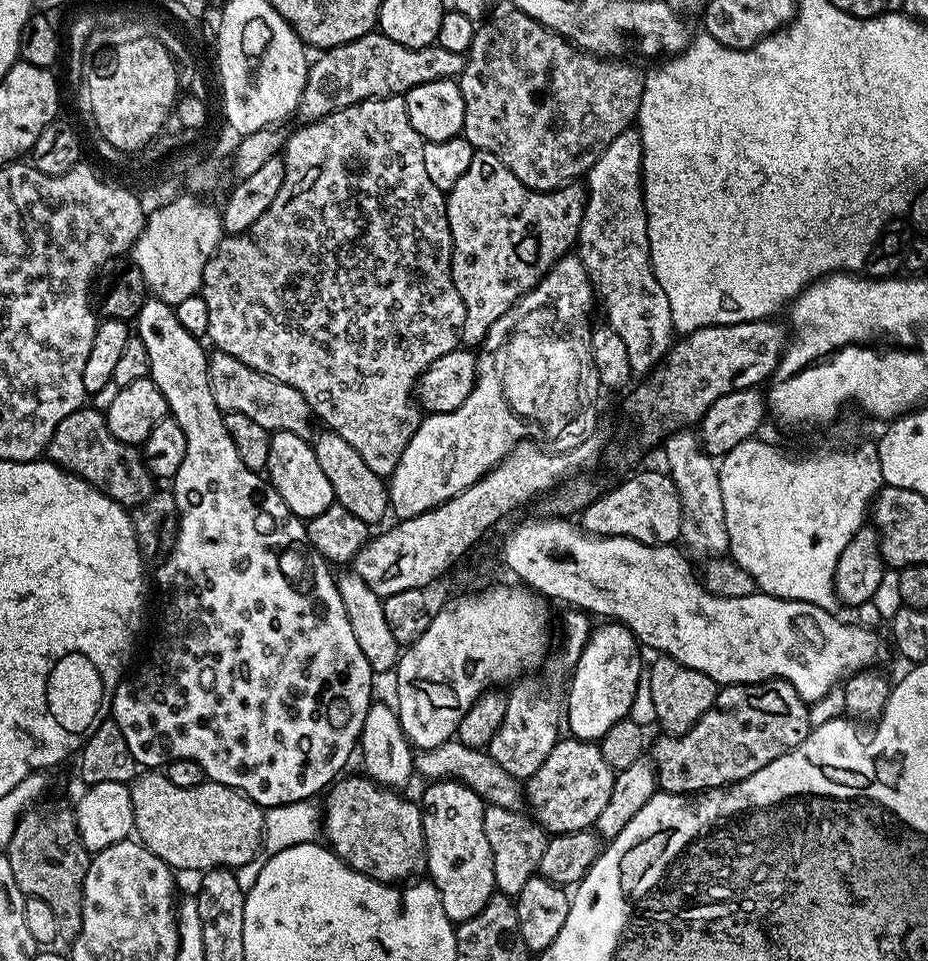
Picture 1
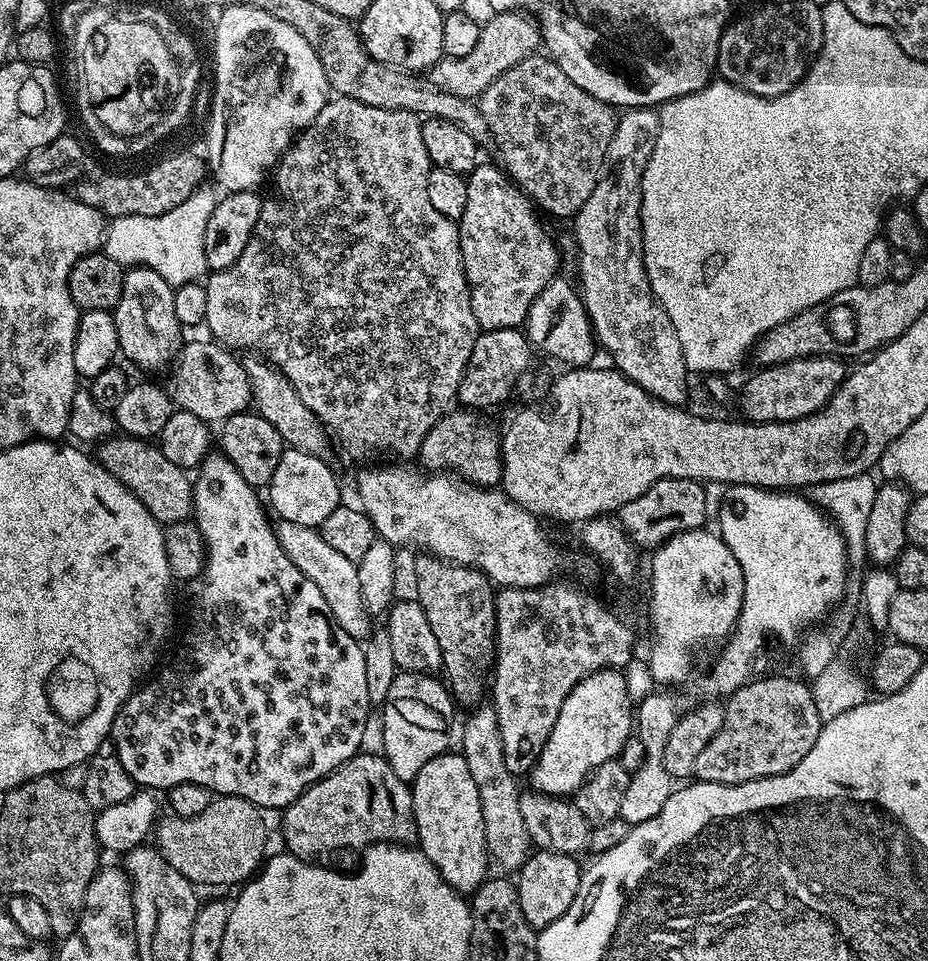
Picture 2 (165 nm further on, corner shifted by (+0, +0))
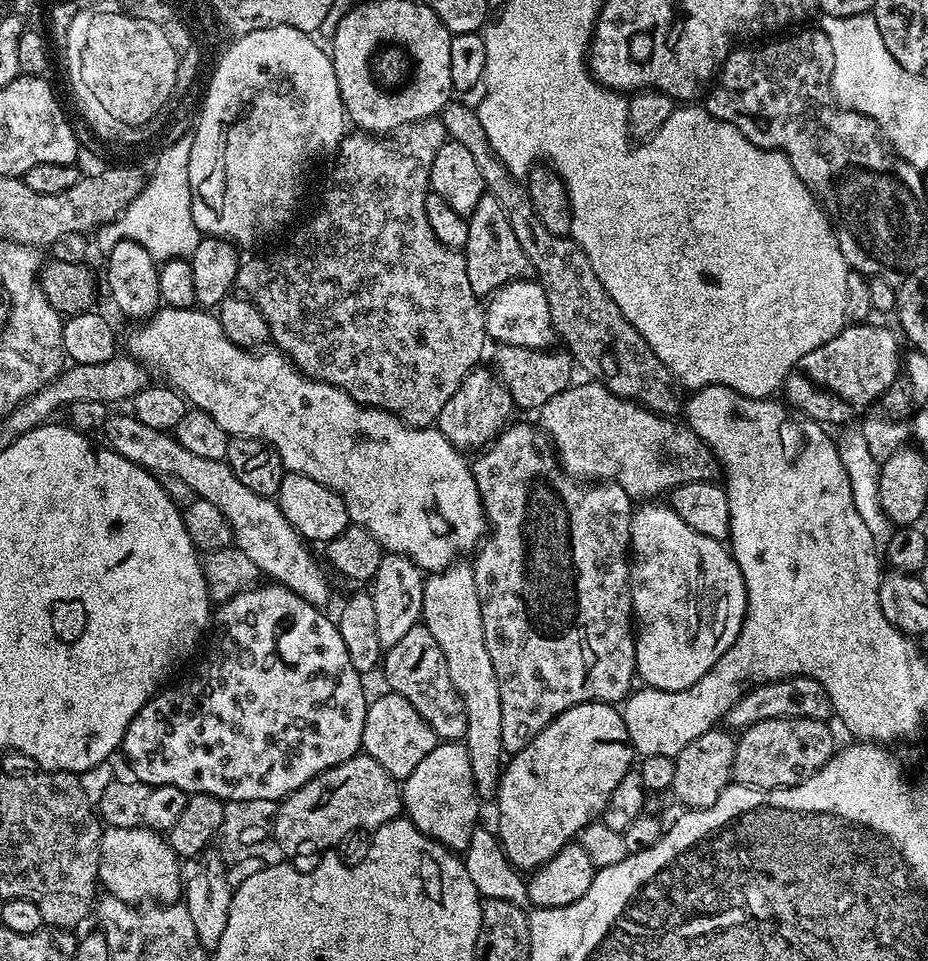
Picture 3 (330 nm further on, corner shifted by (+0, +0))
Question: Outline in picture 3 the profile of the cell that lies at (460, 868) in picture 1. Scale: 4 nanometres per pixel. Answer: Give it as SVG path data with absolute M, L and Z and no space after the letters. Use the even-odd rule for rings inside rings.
M440 742L422 762L414 774L402 782L402 808L407 819L422 834L436 840L442 847L463 854L470 846L476 820L480 816L481 797L476 794L474 774L470 770L470 754L460 742Z

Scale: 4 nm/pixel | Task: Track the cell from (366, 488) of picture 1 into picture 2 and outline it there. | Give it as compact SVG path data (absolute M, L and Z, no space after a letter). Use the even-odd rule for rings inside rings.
M259 354L245 355L242 363L250 378L255 411L259 412L262 418L266 418L266 422L270 422L274 430L278 430L285 445L306 454L314 454L319 460L331 461L333 441L330 439L330 433L314 414L314 410L310 410L310 406L306 406L302 398L298 398L298 390L294 390L292 383Z

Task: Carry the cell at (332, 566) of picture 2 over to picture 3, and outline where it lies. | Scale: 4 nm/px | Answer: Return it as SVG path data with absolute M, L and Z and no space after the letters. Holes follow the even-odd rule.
M131 414L109 415L103 426L102 436L108 439L105 440L107 447L122 458L161 477L176 475L190 491L196 492L192 494L199 499L214 502L214 506L218 506L218 510L222 510L230 522L235 547L240 548L242 554L246 554L246 558L250 558L250 562L258 566L261 574L268 576L269 581L286 585L294 590L294 594L317 606L324 606L331 598L332 588L324 577L325 569L321 561L312 557L312 552L308 549L311 547L284 517L280 505L275 499L259 496L254 494L254 490L242 486L227 462L198 458L198 454L186 450L186 446L182 446L182 442L178 442L172 432L153 430L151 426L138 422L138 418Z

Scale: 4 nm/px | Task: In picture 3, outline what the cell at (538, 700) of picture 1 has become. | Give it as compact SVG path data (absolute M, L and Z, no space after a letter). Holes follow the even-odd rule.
M509 423L504 431L499 432L488 445L471 461L472 477L480 491L480 500L484 504L484 516L487 518L490 531L485 535L482 543L479 545L478 551L475 553L476 560L472 564L472 573L474 574L474 586L478 590L478 598L480 599L480 609L482 610L482 630L486 638L486 650L490 653L490 662L494 662L494 674L498 678L498 698L502 698L502 746L505 753L515 754L523 750L531 740L535 738L546 727L546 725L554 718L561 716L566 710L570 710L575 704L585 704L593 700L594 702L602 702L603 704L616 704L623 701L625 697L633 691L632 676L637 675L636 670L636 637L634 635L634 617L632 615L632 585L630 583L630 545L632 542L632 514L634 511L634 501L632 497L626 494L626 490L622 490L622 486L611 482L581 482L575 476L568 475L563 468L560 467L560 461L554 455L553 449L546 446L545 437L542 435L539 427L531 428L528 424Z

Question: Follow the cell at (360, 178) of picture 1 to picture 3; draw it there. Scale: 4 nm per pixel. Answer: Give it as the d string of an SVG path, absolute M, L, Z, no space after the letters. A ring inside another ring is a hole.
M440 118L419 120L416 124L409 124L407 128L401 128L391 134L349 131L334 156L336 165L328 176L328 189L324 192L324 209L313 220L306 221L293 234L292 241L285 248L280 248L269 256L260 256L257 260L245 259L236 275L239 291L251 300L254 306L258 306L258 310L262 310L262 318L266 318L268 323L271 343L296 365L299 372L303 372L312 380L321 380L330 386L341 388L343 392L350 394L350 398L354 398L354 402L394 414L412 428L435 425L442 414L442 406L446 406L446 402L454 398L454 390L458 390L462 378L466 378L466 374L470 374L473 368L481 363L480 355L484 352L484 340L486 341L484 308L470 286L470 274L466 274L466 258L463 251L438 242L438 238L434 238L434 230L430 230L426 222L430 166L434 166L434 154L442 150L448 139L444 121Z

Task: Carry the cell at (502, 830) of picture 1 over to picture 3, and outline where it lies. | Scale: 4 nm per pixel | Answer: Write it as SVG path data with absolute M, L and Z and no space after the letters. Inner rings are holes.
M453 562L441 572L433 572L424 581L424 611L422 623L434 634L434 642L442 646L442 658L446 658L446 670L450 670L450 682L460 696L466 710L466 734L462 741L465 750L470 754L470 770L474 774L476 794L481 798L495 797L500 787L502 761L506 753L502 746L502 698L498 698L498 678L494 674L494 662L490 662L490 653L486 650L486 638L482 630L482 610L478 590L474 586L472 564Z

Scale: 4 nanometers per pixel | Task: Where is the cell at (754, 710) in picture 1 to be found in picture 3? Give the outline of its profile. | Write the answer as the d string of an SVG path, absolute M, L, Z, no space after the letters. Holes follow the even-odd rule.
M770 718L743 729L736 740L732 780L748 788L789 788L808 780L837 752L823 720Z

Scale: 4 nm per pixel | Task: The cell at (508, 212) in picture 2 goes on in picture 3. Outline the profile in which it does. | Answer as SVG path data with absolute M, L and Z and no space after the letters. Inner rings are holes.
M484 195L478 202L478 206L467 217L468 222L468 244L462 249L466 258L466 274L470 274L470 286L478 298L487 298L500 289L504 284L512 280L519 280L527 277L530 272L530 265L522 246L518 246L518 238L514 238L514 230L498 202L493 196Z

